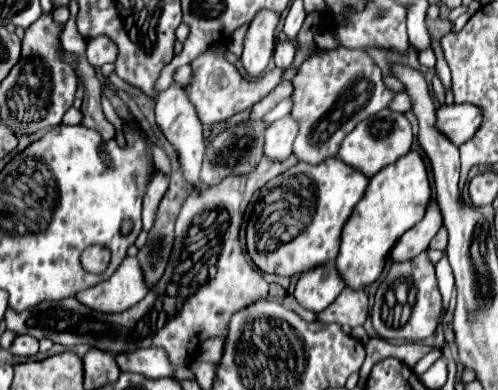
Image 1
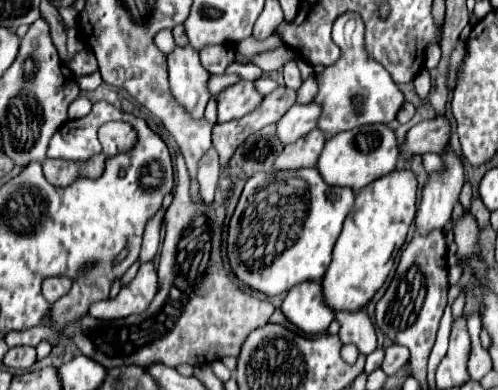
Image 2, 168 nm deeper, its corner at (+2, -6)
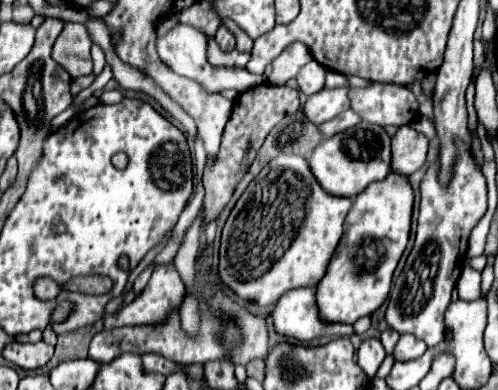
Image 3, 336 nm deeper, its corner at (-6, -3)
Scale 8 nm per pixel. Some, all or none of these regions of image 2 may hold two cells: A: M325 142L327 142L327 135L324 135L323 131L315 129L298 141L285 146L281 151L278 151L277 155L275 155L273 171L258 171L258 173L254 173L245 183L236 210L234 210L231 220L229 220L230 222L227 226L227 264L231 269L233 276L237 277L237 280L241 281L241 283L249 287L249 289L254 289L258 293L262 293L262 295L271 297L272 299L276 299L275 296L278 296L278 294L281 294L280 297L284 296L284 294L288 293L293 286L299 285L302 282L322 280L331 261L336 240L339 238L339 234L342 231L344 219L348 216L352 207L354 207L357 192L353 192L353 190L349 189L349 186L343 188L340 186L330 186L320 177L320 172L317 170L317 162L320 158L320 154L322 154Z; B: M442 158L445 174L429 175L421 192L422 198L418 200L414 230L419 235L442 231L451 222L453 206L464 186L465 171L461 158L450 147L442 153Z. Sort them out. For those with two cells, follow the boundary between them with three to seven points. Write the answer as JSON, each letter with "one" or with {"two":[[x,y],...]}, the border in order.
{"A":{"two":[[316,167],[299,167],[297,169],[273,171]]},"B":"one"}

